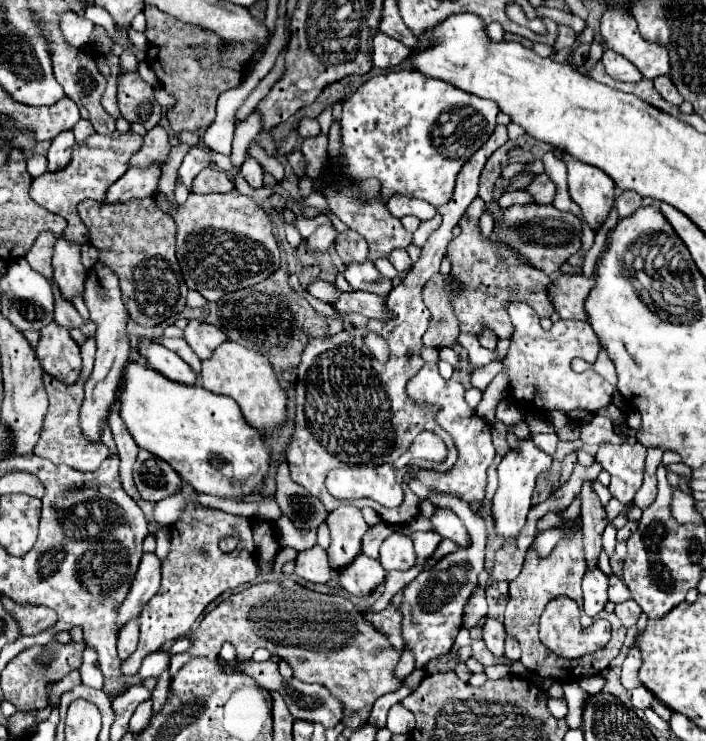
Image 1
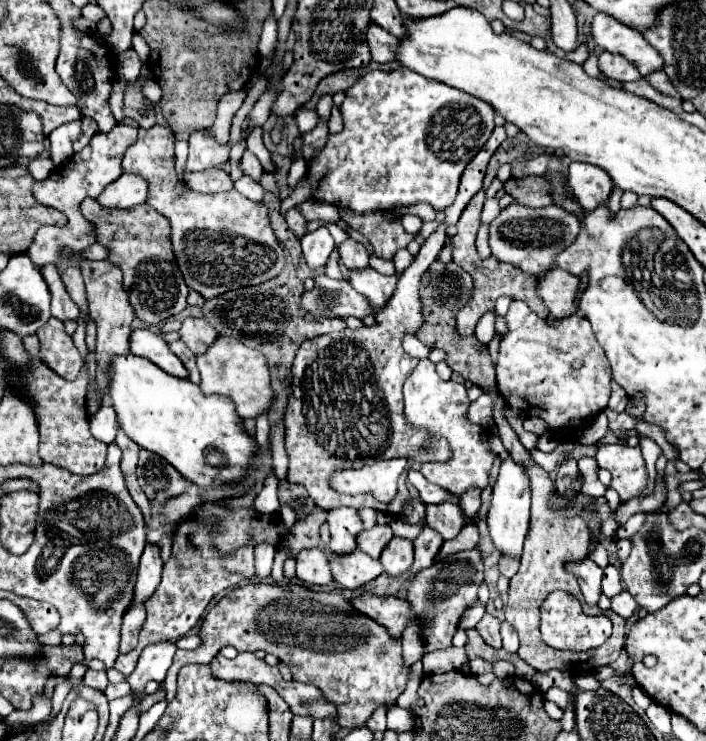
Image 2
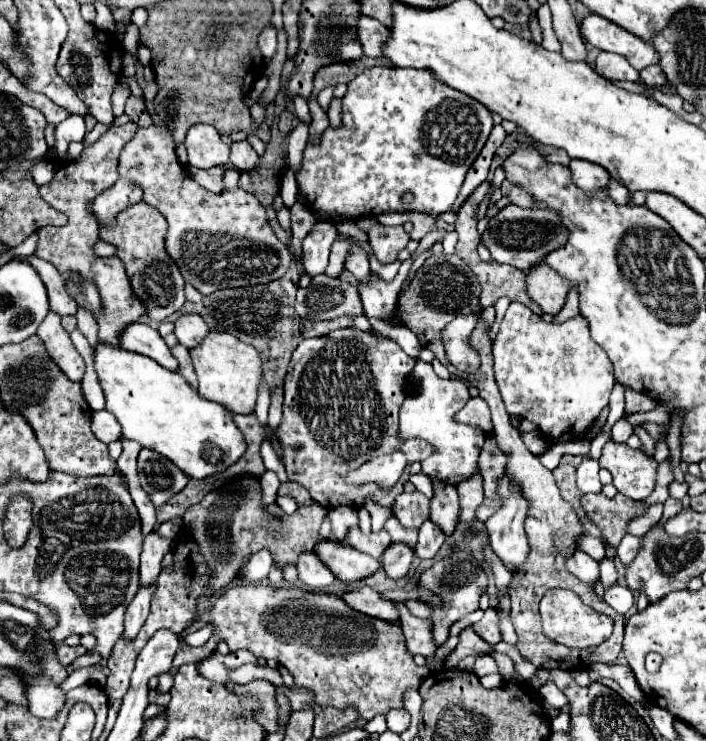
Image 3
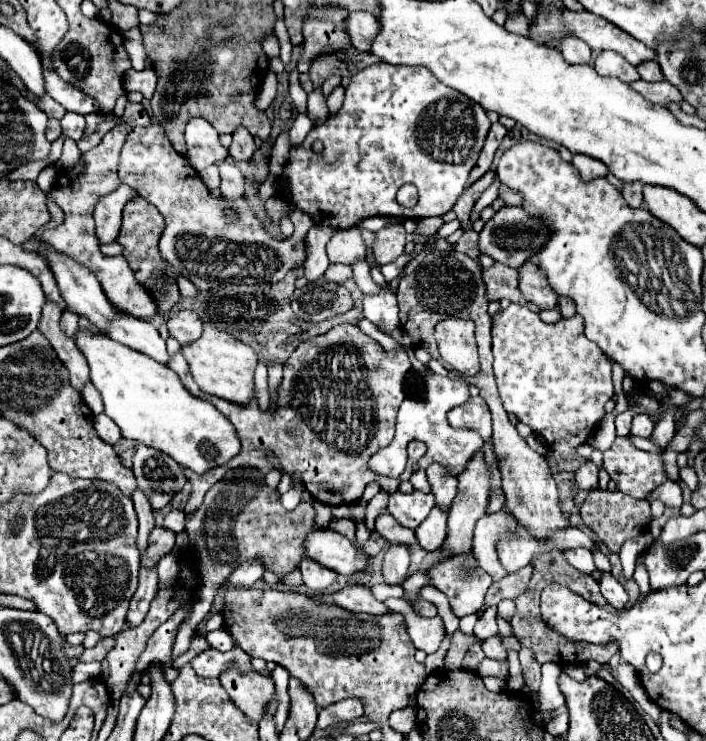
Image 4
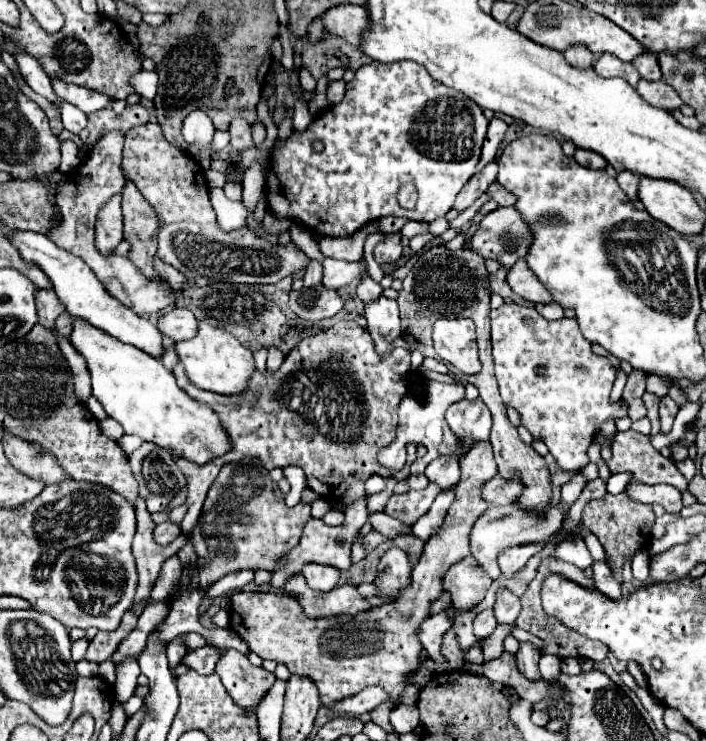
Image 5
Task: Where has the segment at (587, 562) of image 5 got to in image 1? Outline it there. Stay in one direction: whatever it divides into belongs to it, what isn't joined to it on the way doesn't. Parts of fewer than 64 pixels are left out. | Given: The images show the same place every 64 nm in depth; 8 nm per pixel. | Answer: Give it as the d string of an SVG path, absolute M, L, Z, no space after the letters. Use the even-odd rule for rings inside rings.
M598 568L586 570L582 590L584 590L584 612L588 616L596 616L598 612L602 612L606 602L608 602L608 578L606 578L606 574Z

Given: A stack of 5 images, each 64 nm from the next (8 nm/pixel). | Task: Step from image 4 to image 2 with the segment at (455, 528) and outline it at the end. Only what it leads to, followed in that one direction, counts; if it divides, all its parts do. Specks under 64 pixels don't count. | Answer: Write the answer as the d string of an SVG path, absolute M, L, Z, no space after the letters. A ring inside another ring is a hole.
M468 490L468 494L464 494L464 498L460 498L460 500L462 500L464 512L466 512L470 518L474 518L474 514L478 514L478 510L480 510L480 506L482 506L480 492L478 492L478 490Z

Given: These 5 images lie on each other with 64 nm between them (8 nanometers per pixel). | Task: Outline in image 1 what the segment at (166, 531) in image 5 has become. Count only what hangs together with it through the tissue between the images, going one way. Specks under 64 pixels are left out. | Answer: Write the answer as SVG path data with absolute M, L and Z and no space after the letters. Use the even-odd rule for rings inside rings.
M144 554L140 568L134 576L134 582L130 586L128 596L118 608L116 626L122 630L132 618L136 618L142 610L142 606L156 594L160 586L160 560L156 554Z

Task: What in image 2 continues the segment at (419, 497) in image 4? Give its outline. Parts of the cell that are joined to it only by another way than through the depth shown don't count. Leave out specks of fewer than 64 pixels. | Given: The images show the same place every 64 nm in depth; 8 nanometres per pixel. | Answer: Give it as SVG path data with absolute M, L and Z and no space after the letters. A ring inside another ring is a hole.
M412 498L408 502L408 506L404 508L404 514L400 514L400 520L410 522L410 524L418 524L418 522L424 522L424 514L426 514L426 504Z

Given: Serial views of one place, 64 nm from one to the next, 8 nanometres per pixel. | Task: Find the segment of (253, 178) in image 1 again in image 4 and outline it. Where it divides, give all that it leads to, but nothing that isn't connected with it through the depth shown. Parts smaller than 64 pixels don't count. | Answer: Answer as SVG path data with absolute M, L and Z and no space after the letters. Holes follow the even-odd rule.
M236 130L234 134L234 140L232 140L232 144L230 144L230 156L234 158L234 160L244 160L244 162L248 162L252 156L254 156L254 152L256 152L256 146L254 146L254 138L248 134L248 130Z

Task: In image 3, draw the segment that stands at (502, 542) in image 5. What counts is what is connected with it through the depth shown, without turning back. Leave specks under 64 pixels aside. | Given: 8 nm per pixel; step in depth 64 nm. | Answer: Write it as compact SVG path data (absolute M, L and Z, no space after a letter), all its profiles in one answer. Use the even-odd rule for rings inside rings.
M484 544L484 558L486 558L486 562L490 564L490 568L492 568L492 572L494 572L494 578L496 578L496 586L500 588L500 590L504 590L504 588L508 588L510 584L510 580L512 580L512 574L502 566L502 562L500 562L500 558L492 552L492 548L490 548L490 544Z

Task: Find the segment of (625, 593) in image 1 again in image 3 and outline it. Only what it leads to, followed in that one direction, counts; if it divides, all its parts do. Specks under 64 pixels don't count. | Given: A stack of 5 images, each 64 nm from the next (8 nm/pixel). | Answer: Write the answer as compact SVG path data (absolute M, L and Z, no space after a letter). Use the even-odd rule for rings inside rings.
M604 558L600 562L600 582L604 586L604 590L612 588L614 584L618 584L618 574L616 574L616 566L614 562L610 562L608 558Z

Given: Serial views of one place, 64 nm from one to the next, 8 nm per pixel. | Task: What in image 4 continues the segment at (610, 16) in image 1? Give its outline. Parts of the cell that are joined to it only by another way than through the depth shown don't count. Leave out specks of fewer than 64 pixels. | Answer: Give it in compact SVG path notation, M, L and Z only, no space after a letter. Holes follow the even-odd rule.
M552 4L544 10L540 8L538 10L538 18L536 18L536 24L530 24L530 36L542 44L546 44L548 40L556 38L560 40L564 34L576 34L578 38L582 38L592 50L612 50L612 52L618 52L620 56L624 56L632 66L638 66L642 62L650 62L650 60L656 60L656 50L644 46L640 40L632 38L628 32L620 30L618 26L614 26L612 22L584 10L584 12L572 12L572 10L562 10L558 12Z

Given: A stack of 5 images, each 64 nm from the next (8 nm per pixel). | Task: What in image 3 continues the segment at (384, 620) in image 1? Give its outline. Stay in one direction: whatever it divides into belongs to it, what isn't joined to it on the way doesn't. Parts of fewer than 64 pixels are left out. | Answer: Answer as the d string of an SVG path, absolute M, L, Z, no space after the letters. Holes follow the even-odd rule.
M364 586L356 592L350 592L350 594L344 594L342 596L344 602L348 602L348 606L352 606L354 610L362 612L362 614L368 614L372 618L380 618L380 620L386 620L386 622L392 622L392 624L400 624L400 614L398 614L398 608L392 600L384 600L376 590ZM404 600L404 604L406 604L406 608L408 608L414 616L428 618L428 616L430 616L430 612L432 612L426 604L422 604L422 602L418 602L418 600Z

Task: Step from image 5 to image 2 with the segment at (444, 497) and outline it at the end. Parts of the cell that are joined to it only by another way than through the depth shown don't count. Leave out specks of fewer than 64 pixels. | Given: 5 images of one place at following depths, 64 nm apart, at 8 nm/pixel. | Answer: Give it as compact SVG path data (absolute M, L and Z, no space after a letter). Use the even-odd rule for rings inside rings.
M424 526L424 530L418 534L418 538L414 540L414 550L416 550L416 558L414 564L410 568L410 576L416 576L420 570L428 568L434 564L434 556L442 546L442 538L440 534L436 534L436 530L432 530L430 526Z

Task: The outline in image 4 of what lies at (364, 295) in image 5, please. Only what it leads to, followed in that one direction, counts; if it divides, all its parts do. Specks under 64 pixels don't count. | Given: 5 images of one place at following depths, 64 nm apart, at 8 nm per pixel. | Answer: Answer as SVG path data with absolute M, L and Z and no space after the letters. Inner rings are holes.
M366 258L352 262L352 272L354 272L354 280L356 280L358 288L362 290L362 294L364 292L376 292L376 290L380 290L380 286L374 284L374 280L370 276L370 264L366 262Z

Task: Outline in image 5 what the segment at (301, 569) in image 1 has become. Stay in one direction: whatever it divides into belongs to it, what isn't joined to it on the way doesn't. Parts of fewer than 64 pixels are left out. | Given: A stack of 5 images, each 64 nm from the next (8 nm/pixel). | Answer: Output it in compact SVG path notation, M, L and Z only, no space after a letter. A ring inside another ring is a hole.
M306 564L302 568L302 574L306 578L306 584L312 590L322 590L322 592L336 588L338 578L340 578L340 572L336 568L322 566L322 564Z

